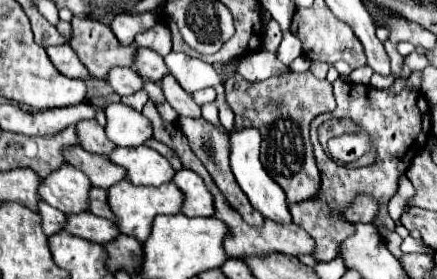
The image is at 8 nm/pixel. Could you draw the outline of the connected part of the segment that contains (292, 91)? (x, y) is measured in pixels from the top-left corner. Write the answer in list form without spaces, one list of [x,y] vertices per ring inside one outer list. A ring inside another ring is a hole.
[[[290,72],[282,78],[268,78],[262,82],[248,82],[242,76],[230,76],[224,82],[226,102],[236,116],[234,130],[258,128],[262,134],[262,154],[260,162],[274,182],[286,192],[288,202],[312,200],[320,194],[320,172],[312,154],[312,142],[308,128],[312,118],[336,108],[332,96],[332,84],[328,80],[318,80],[310,72]],[[270,100],[280,100],[282,108],[268,106]]]

